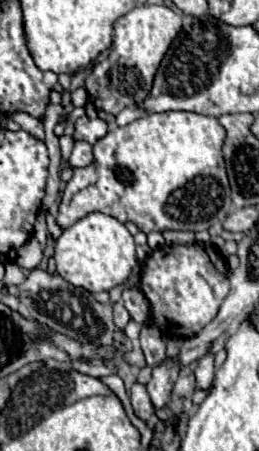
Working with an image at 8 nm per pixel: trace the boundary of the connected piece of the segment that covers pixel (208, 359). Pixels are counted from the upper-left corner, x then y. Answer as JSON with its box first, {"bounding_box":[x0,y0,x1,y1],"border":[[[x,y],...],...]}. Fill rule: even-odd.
{"bounding_box":[196,349,214,387],"border":[[[208,349],[196,365],[198,387],[208,387],[212,383],[212,377],[214,377],[214,353],[212,353],[212,349]]]}

